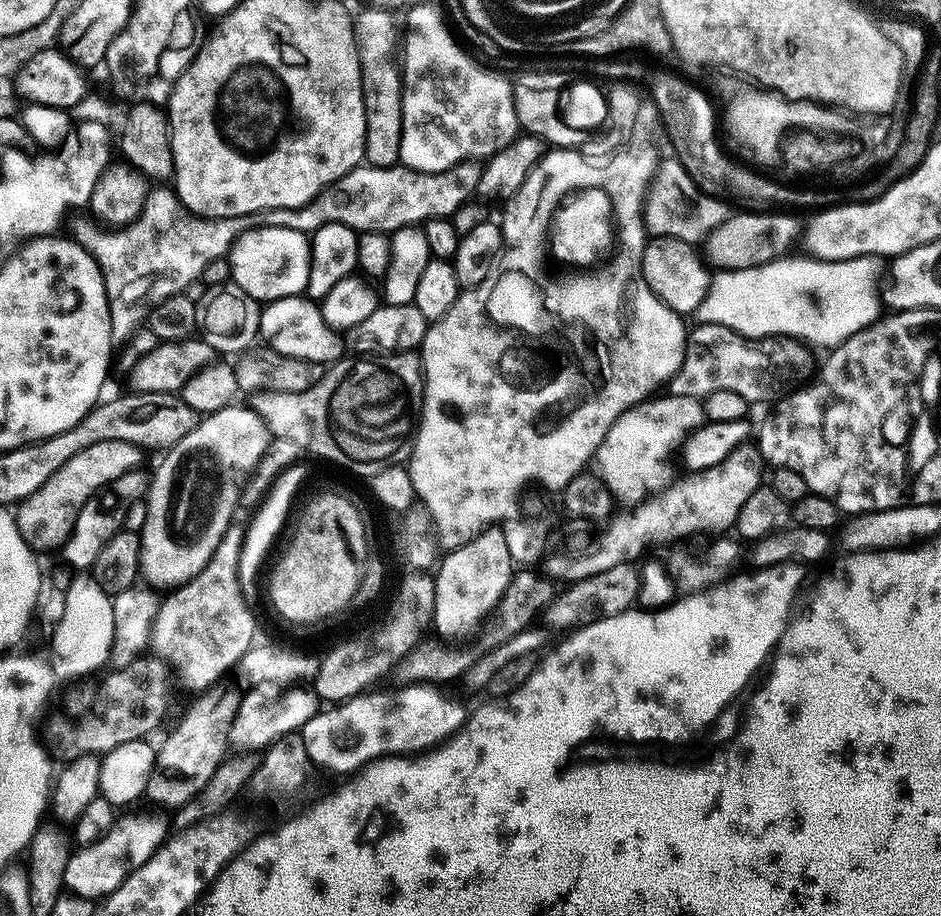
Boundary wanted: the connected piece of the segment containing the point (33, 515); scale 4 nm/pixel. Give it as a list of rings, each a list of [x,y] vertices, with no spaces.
[[[94,442],[94,446],[86,446],[86,450],[78,450],[70,462],[66,462],[34,494],[30,494],[24,500],[19,501],[15,509],[16,525],[22,534],[22,538],[37,553],[52,552],[63,549],[64,544],[72,537],[72,531],[76,526],[76,520],[81,510],[89,507],[91,498],[95,492],[107,489],[122,474],[139,469],[141,449],[130,442]]]

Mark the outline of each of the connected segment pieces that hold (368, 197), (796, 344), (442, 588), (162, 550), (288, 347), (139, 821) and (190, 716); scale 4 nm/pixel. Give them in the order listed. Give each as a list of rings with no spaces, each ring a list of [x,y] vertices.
[[[465,162],[462,164],[456,164],[452,168],[447,168],[441,172],[419,172],[414,168],[406,168],[403,166],[393,166],[389,168],[374,168],[369,166],[361,166],[350,170],[342,178],[335,180],[329,188],[324,188],[313,198],[309,204],[303,204],[301,208],[271,208],[270,210],[262,210],[261,212],[255,212],[254,214],[246,214],[245,216],[235,216],[234,218],[214,218],[211,220],[209,216],[195,216],[192,211],[189,210],[187,206],[180,201],[180,197],[176,195],[175,191],[168,186],[156,186],[160,188],[153,187],[149,191],[146,202],[144,203],[144,208],[140,211],[140,217],[136,220],[133,220],[129,224],[117,227],[115,230],[109,230],[107,227],[95,224],[97,221],[95,219],[87,220],[86,217],[80,216],[72,224],[71,235],[74,237],[77,244],[82,245],[87,252],[90,253],[93,258],[96,259],[96,264],[100,267],[100,273],[104,279],[104,285],[106,286],[106,294],[108,295],[108,305],[110,306],[110,318],[112,319],[112,339],[113,341],[120,342],[124,340],[136,327],[143,325],[147,321],[149,312],[153,311],[157,306],[163,305],[160,304],[163,302],[167,296],[173,296],[173,298],[179,297],[181,293],[185,290],[188,290],[188,287],[191,286],[195,280],[199,281],[204,275],[206,266],[210,266],[210,262],[214,262],[214,258],[219,256],[227,256],[232,244],[236,241],[237,238],[244,232],[249,232],[251,228],[285,228],[286,230],[298,230],[305,234],[311,234],[317,232],[322,226],[327,224],[345,224],[351,228],[356,229],[357,233],[364,234],[364,232],[385,232],[385,234],[391,234],[396,232],[399,228],[406,228],[409,226],[420,226],[423,225],[424,221],[430,220],[433,218],[448,218],[451,217],[453,212],[457,212],[463,204],[467,204],[469,200],[473,199],[474,193],[472,191],[477,191],[480,188],[480,174],[482,168],[479,163],[476,162]]]
[[[697,323],[691,332],[696,336],[696,348],[694,350],[685,349],[684,362],[679,369],[682,376],[675,373],[671,379],[678,380],[678,388],[682,390],[682,396],[703,398],[714,394],[714,390],[734,390],[736,394],[742,394],[750,402],[756,402],[756,400],[775,402],[813,379],[814,364],[812,368],[811,352],[813,349],[801,339],[790,336],[749,338],[726,326],[702,323]]]
[[[486,526],[470,542],[466,542],[461,548],[451,549],[448,556],[440,564],[440,569],[434,572],[436,581],[436,609],[432,615],[436,630],[440,630],[443,637],[462,636],[467,631],[475,633],[481,627],[482,621],[495,608],[502,598],[506,586],[512,581],[514,565],[510,556],[510,549],[506,544],[506,534],[503,527]]]
[[[176,444],[165,456],[149,481],[147,516],[141,532],[140,565],[141,575],[151,587],[174,590],[196,577],[221,544],[226,530],[234,522],[234,512],[252,468],[228,468],[228,464],[220,460],[220,452],[212,452],[212,448],[188,448],[188,452],[180,452],[180,444]]]
[[[304,294],[265,303],[260,314],[260,336],[263,343],[278,350],[278,354],[290,354],[315,364],[331,366],[346,356],[344,340],[340,337],[343,335],[326,322],[320,304]]]
[[[136,812],[133,816],[121,815],[111,830],[92,844],[77,847],[66,866],[64,887],[69,893],[89,898],[107,898],[124,884],[124,879],[135,868],[141,868],[169,839],[168,824],[160,816],[148,812]]]
[[[226,690],[217,698],[204,692],[195,699],[188,713],[181,718],[180,725],[169,734],[168,741],[159,745],[159,770],[153,771],[146,793],[147,799],[156,804],[170,804],[176,808],[196,798],[229,755],[228,744],[236,713],[240,711],[241,697]]]

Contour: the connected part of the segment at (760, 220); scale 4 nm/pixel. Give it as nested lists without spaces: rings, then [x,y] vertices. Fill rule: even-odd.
[[[751,210],[741,211],[739,214],[729,215],[728,219],[722,221],[715,230],[711,232],[708,239],[703,241],[702,256],[713,269],[733,272],[734,270],[746,270],[754,266],[769,264],[772,260],[783,257],[784,252],[792,244],[792,239],[797,239],[798,224],[792,216],[776,216],[777,214],[761,214]]]

